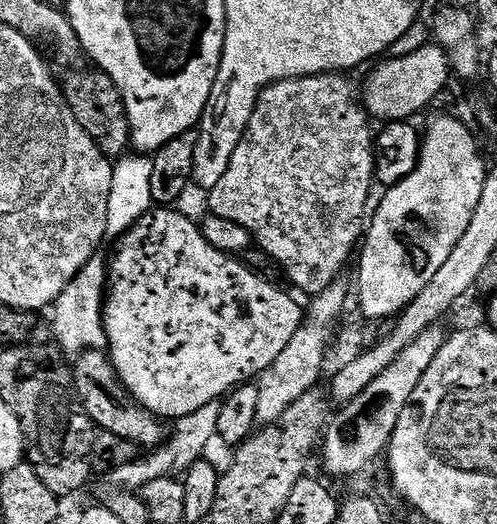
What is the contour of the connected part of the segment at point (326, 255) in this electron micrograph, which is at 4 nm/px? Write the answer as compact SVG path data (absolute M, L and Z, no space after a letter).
M328 73L326 75L310 75L304 79L286 79L280 83L274 83L271 87L266 87L259 95L257 105L253 109L253 117L249 117L249 125L246 133L241 137L237 149L233 149L233 157L229 161L229 169L225 169L225 177L217 181L217 185L209 193L211 199L210 214L218 219L233 221L241 225L250 235L254 242L271 256L276 264L283 266L285 274L291 278L291 283L299 291L304 291L307 297L320 295L331 283L340 278L343 266L347 263L347 258L360 246L361 236L365 231L365 216L367 211L367 198L371 195L373 180L375 177L375 145L373 142L372 124L369 116L360 100L357 98L357 91L346 83L344 76L339 73Z

